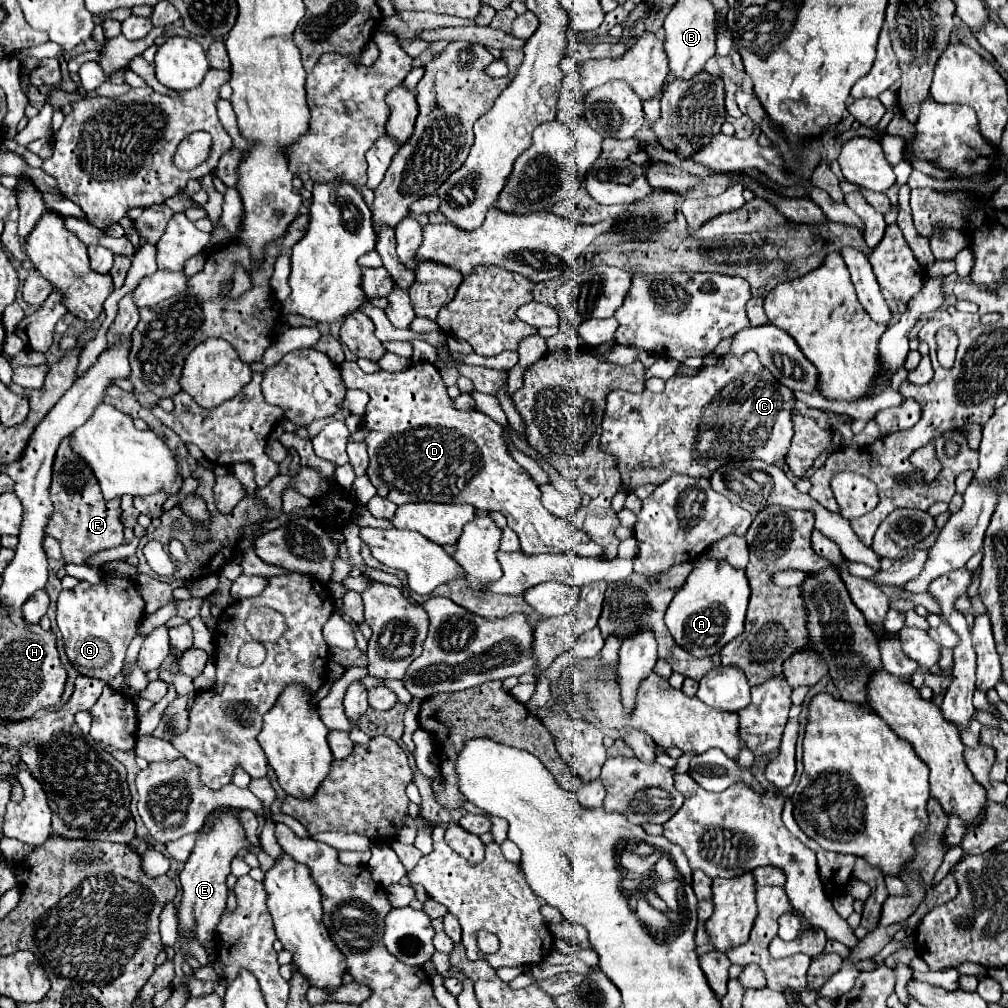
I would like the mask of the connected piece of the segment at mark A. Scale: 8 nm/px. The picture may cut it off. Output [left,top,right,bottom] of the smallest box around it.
[665,556,749,658]

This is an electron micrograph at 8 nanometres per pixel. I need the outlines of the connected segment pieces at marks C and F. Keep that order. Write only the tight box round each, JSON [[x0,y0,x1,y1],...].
[[601,352,795,494],[47,436,123,564]]

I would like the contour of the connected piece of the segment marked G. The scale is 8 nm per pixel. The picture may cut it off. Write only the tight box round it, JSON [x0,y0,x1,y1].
[57,574,145,682]

